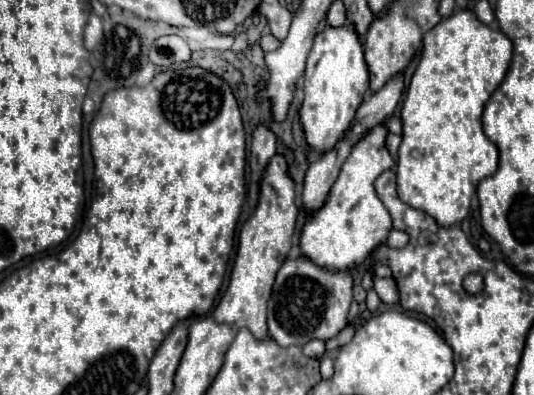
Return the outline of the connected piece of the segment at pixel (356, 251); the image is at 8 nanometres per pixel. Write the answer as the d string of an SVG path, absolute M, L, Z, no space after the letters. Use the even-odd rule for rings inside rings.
M377 125L369 131L365 139L361 139L351 149L351 155L343 163L341 173L329 191L327 201L323 203L323 207L311 211L301 229L301 257L313 261L315 265L327 271L349 271L361 265L373 253L373 249L387 239L389 229L393 227L391 215L375 193L375 179L383 171L393 169L395 165L393 157L385 147L385 137L387 129L383 125Z

